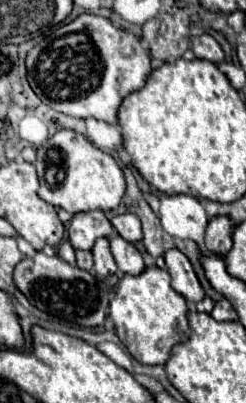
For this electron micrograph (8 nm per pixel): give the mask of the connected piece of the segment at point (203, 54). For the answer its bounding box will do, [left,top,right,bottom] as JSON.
[191,33,225,65]

